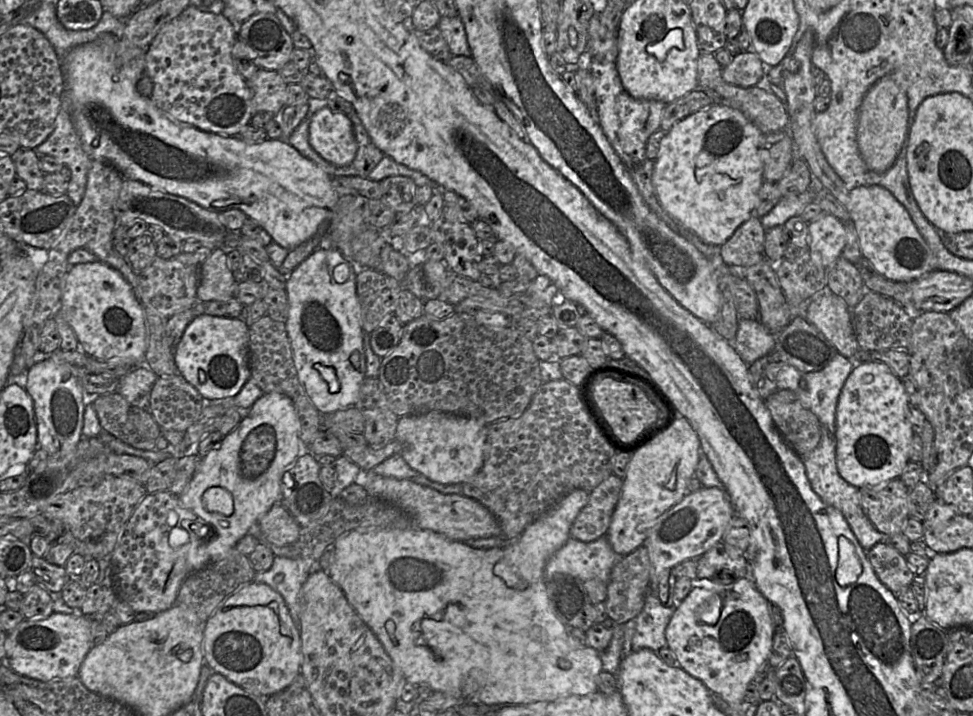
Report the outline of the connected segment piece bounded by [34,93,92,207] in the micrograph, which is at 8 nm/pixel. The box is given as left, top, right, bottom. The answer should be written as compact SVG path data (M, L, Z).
M63 93L61 108L52 134L34 150L39 157L51 156L69 168L71 179L66 195L78 207L85 193L92 160L82 147L68 111L68 99L63 97Z

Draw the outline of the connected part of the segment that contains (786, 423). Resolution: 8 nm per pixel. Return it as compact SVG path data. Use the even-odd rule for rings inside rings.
M840 353L834 355L831 361L823 369L818 371L801 372L791 365L784 365L776 378L777 389L789 389L793 391L797 400L793 402L782 402L774 398L774 395L770 395L764 402L769 410L775 427L780 432L783 439L802 460L813 491L826 504L836 508L843 514L858 542L862 548L868 552L878 542L886 541L888 536L878 531L865 515L860 505L858 488L846 482L839 475L836 466L836 406L841 389L852 369L853 364L851 361Z

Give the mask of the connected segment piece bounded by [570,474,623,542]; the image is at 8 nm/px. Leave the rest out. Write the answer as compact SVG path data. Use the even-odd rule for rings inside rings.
M611 474L590 492L585 507L570 529L571 537L591 542L605 536L620 499L623 479Z

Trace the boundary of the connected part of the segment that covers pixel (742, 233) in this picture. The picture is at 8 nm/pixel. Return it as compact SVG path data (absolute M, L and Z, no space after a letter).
M753 214L721 246L720 256L726 265L748 267L764 259L766 230L760 217Z

